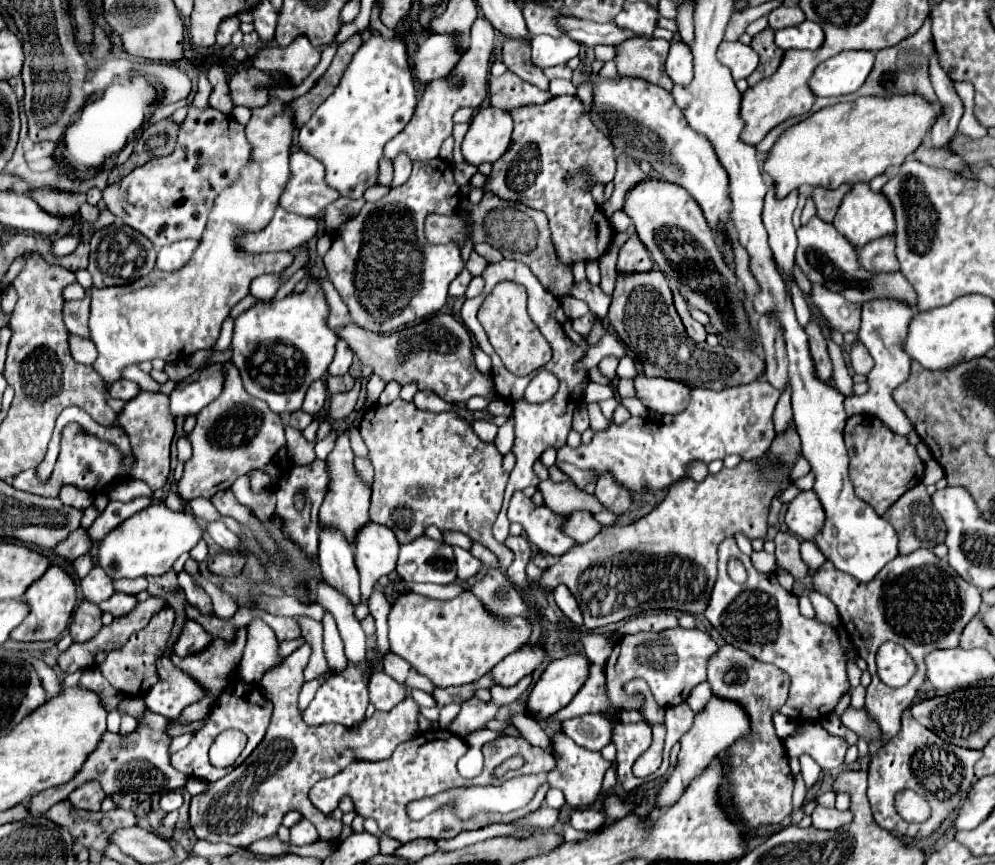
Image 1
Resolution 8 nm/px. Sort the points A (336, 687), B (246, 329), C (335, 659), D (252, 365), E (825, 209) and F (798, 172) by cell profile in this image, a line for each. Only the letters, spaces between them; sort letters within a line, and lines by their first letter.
A
B D
C
E
F

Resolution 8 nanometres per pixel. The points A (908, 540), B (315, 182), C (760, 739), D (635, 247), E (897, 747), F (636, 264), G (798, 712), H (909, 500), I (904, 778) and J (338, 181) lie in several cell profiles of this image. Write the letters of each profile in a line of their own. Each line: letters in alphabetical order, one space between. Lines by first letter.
A H
B
C
D F
E I
G
J

